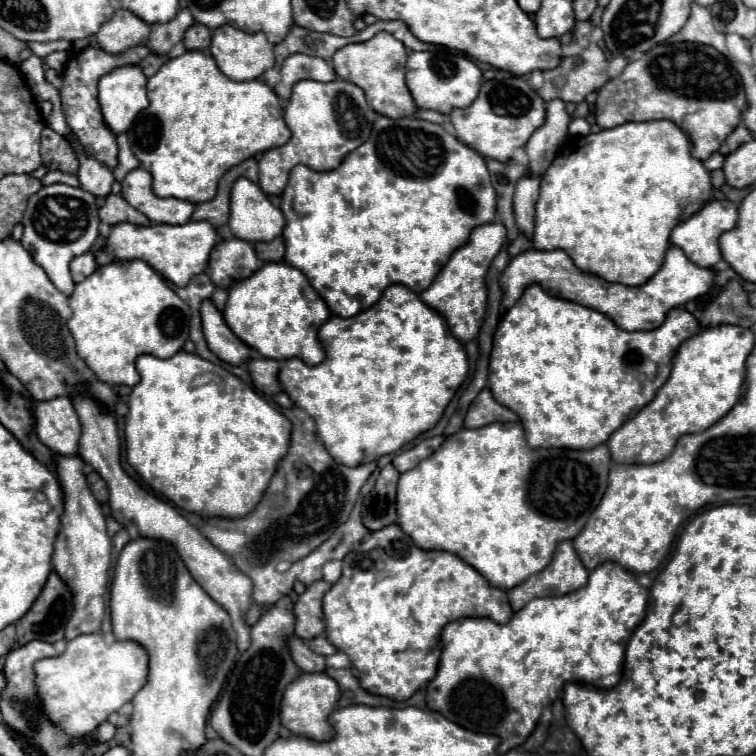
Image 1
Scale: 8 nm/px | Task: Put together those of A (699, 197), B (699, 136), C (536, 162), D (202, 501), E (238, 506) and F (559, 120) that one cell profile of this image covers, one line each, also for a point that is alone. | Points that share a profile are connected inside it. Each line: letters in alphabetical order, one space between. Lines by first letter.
A
B
C F
D E

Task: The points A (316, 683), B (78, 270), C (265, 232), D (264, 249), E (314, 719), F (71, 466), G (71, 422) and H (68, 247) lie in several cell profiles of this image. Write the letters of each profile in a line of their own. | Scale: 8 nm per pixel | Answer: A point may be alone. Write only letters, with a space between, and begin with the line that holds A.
A E
B
C
D
F
G
H

